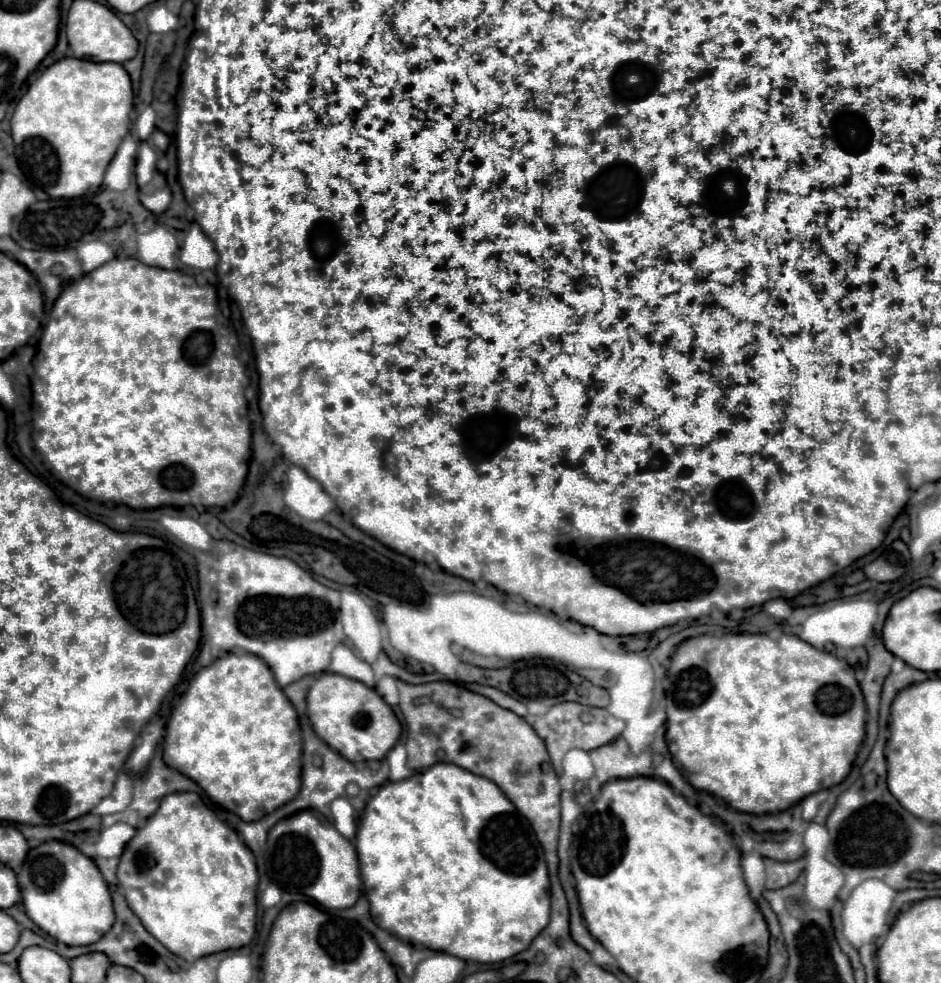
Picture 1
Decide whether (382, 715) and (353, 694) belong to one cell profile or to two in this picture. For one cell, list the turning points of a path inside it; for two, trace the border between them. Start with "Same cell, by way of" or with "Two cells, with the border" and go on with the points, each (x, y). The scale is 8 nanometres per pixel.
Same cell, by way of (372, 697)

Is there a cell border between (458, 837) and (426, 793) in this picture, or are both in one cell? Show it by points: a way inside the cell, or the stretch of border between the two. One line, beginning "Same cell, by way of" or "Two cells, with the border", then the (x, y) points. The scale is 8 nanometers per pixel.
Same cell, by way of (456, 820), (428, 810)

